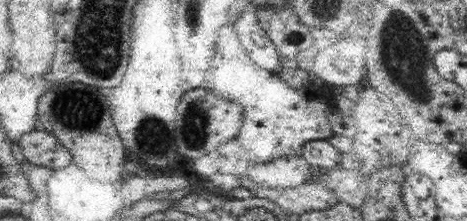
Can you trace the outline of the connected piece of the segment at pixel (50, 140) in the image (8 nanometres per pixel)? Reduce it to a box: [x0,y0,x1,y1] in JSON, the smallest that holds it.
[19,130,63,166]

